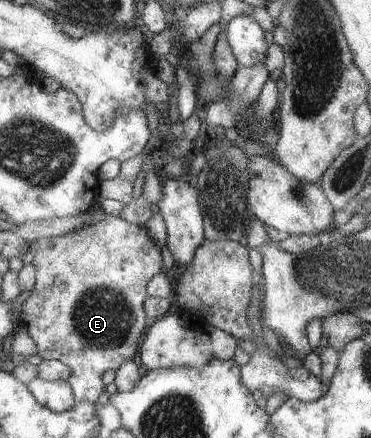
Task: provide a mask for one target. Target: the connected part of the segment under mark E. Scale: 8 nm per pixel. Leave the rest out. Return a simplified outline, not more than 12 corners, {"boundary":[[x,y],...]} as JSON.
{"boundary":[[102,220],[31,242],[23,304],[44,360],[77,403],[138,355],[146,226]]}

